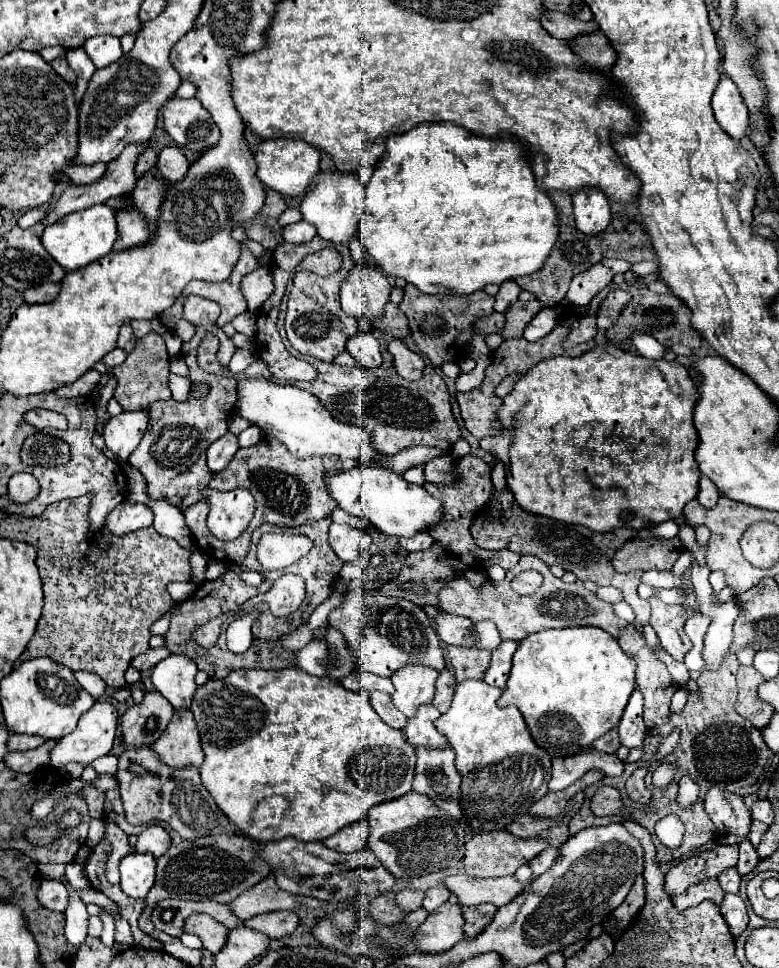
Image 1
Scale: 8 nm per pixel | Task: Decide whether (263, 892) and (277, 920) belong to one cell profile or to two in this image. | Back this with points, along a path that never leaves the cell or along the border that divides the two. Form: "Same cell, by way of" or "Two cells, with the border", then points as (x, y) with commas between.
Two cells, with the border (245, 922), (248, 919), (252, 919), (252, 917), (256, 917), (256, 915), (261, 915), (272, 911), (295, 911)

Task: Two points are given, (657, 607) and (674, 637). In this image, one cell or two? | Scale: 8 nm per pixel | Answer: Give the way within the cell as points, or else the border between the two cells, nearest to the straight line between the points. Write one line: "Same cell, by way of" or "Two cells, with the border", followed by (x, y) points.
Same cell, by way of (662, 629)

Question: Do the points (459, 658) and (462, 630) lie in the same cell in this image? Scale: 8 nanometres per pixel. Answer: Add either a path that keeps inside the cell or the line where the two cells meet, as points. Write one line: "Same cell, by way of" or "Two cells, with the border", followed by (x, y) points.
Two cells, with the border (444, 646), (455, 645), (458, 647), (483, 649), (489, 651), (491, 654)

